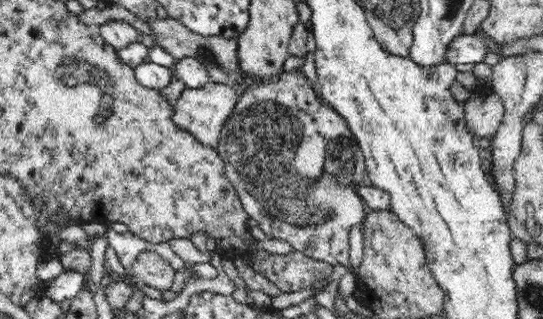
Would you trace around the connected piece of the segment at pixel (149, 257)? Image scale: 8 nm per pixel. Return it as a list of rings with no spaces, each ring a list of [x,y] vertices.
[[[151,250],[139,254],[131,269],[142,283],[159,291],[171,289],[175,271],[166,259]]]

